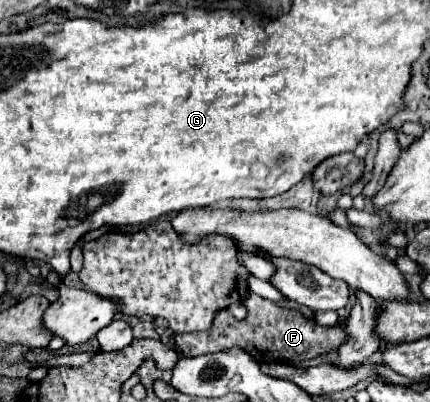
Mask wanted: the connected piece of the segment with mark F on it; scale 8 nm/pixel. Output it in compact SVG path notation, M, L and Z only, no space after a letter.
M254 292L248 294L244 306L248 312L244 320L236 320L228 310L220 310L220 314L214 316L210 330L176 334L176 350L182 356L190 358L208 352L240 348L254 356L256 362L296 364L302 360L312 360L324 352L336 350L342 342L346 342L346 320L340 320L336 326L318 326L314 320L302 316L298 310L282 308L276 302L270 302Z

